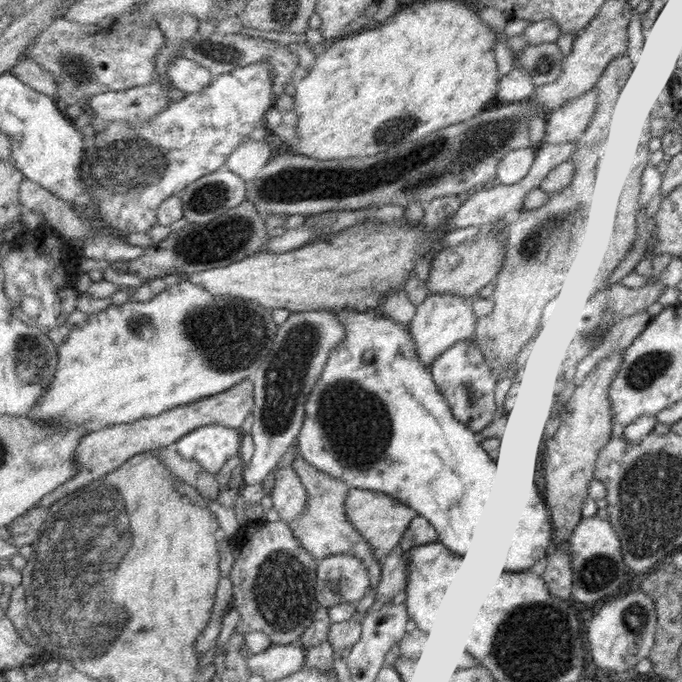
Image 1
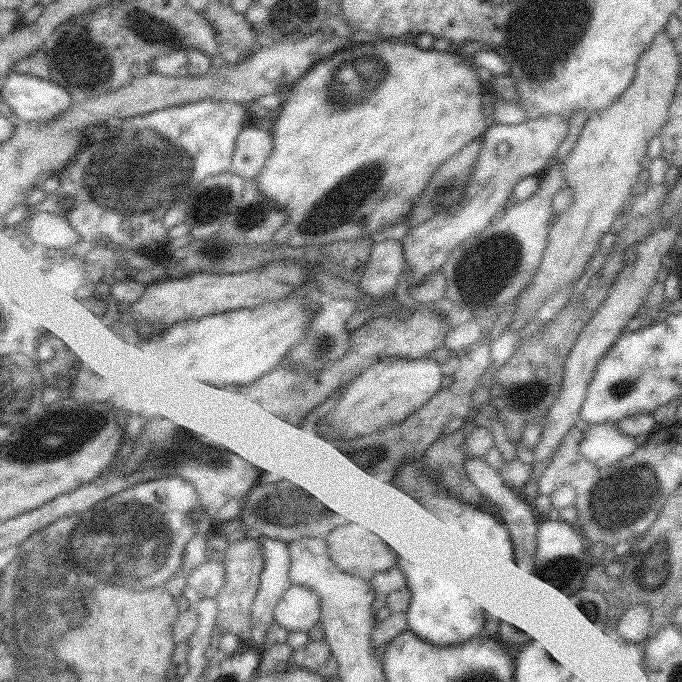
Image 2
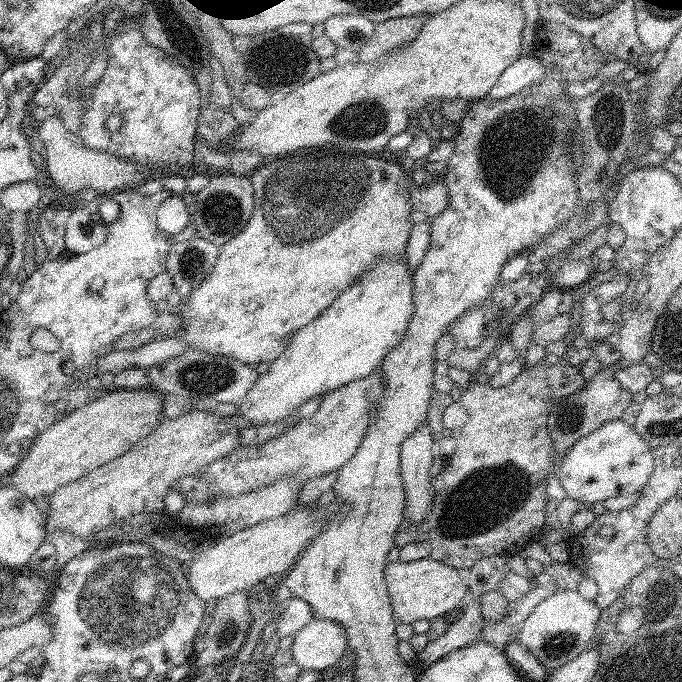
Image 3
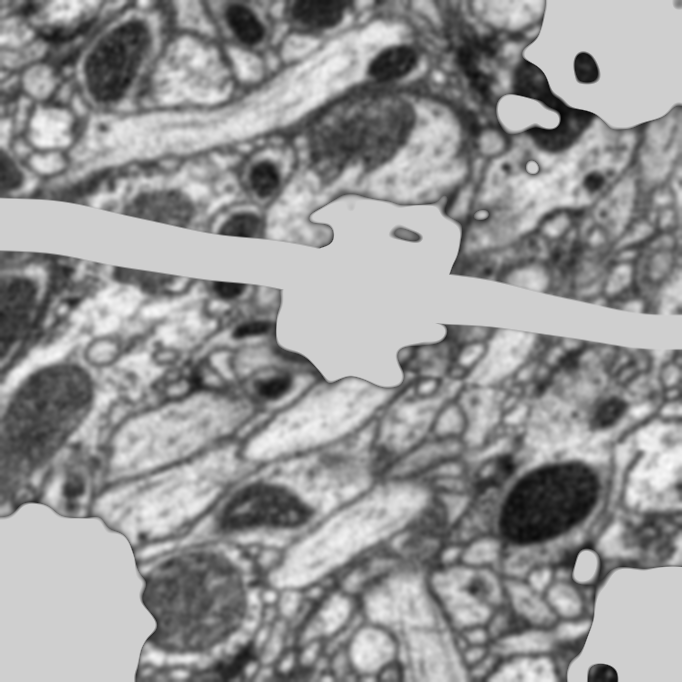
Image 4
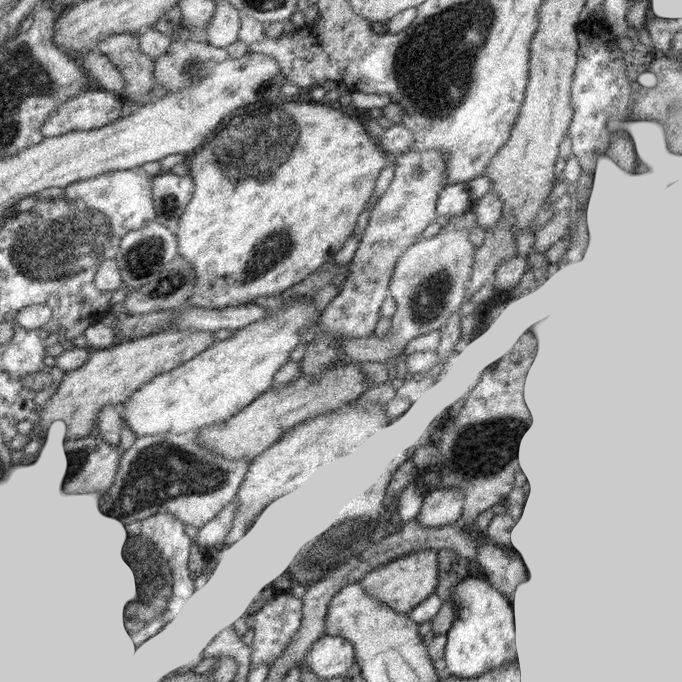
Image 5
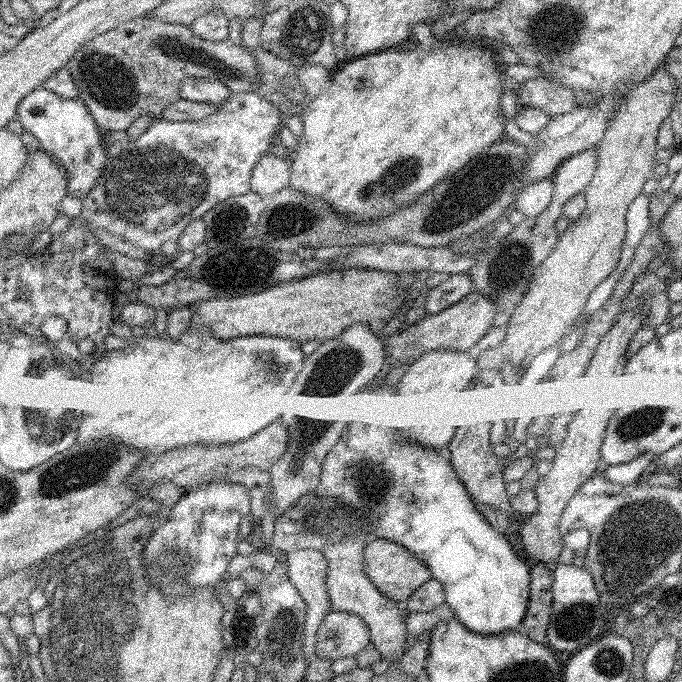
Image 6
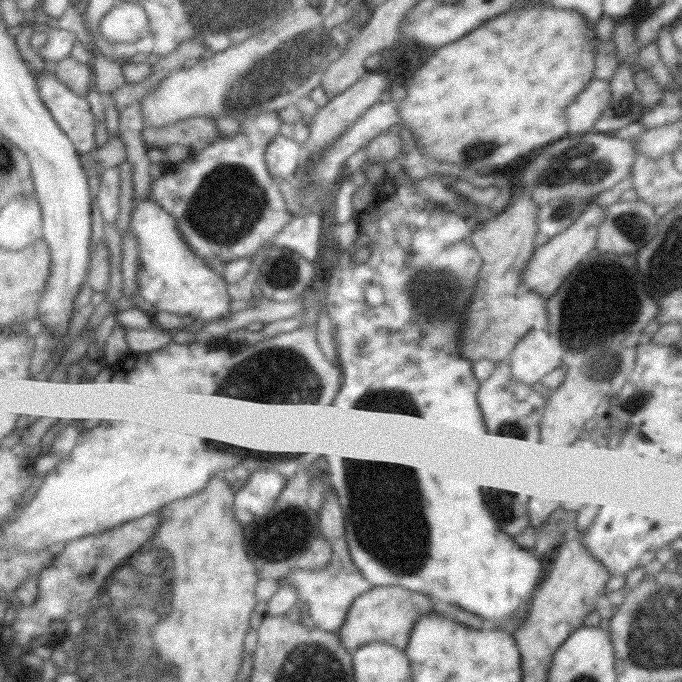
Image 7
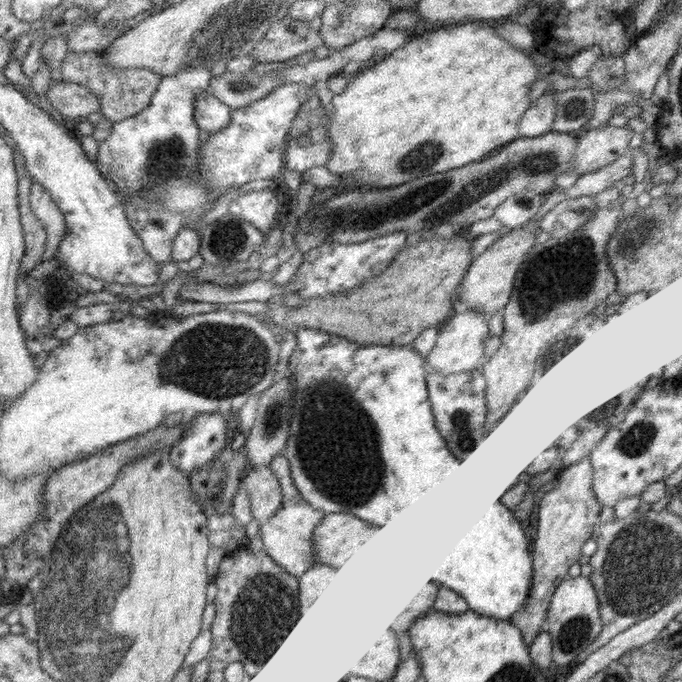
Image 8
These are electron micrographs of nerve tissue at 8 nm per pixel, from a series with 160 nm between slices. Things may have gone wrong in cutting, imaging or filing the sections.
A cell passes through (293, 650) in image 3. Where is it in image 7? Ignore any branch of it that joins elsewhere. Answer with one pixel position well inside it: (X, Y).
(379, 668)

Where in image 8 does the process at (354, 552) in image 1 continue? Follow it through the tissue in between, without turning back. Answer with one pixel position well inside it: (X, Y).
(286, 538)

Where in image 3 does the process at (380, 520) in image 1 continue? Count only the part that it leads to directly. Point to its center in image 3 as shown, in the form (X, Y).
(425, 590)

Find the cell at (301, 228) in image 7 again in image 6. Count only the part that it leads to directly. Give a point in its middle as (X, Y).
(271, 174)

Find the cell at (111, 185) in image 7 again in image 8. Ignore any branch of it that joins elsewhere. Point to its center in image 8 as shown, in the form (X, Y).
(47, 210)

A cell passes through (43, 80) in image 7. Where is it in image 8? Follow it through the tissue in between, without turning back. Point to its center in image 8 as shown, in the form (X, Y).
(102, 244)

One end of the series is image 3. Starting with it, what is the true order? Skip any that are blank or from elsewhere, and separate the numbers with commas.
3, 4, 5, 2, 6, 1, 8, 7

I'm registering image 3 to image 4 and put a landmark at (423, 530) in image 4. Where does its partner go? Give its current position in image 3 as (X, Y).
(362, 532)

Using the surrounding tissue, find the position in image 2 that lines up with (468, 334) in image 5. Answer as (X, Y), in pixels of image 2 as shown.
(521, 312)

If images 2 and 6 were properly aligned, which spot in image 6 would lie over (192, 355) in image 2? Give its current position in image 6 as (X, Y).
(210, 385)

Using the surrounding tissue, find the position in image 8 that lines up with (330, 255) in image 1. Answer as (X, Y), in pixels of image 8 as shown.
(342, 293)

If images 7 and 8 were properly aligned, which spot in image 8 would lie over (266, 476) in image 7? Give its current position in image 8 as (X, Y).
(207, 405)

